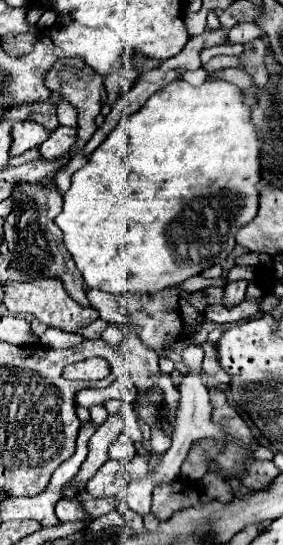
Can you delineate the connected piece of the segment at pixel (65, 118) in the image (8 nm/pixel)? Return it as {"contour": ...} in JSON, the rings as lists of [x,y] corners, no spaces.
{"contour":[[[58,101],[56,103],[56,115],[58,115],[60,125],[76,127],[76,109],[72,105],[68,105],[66,101]]]}

